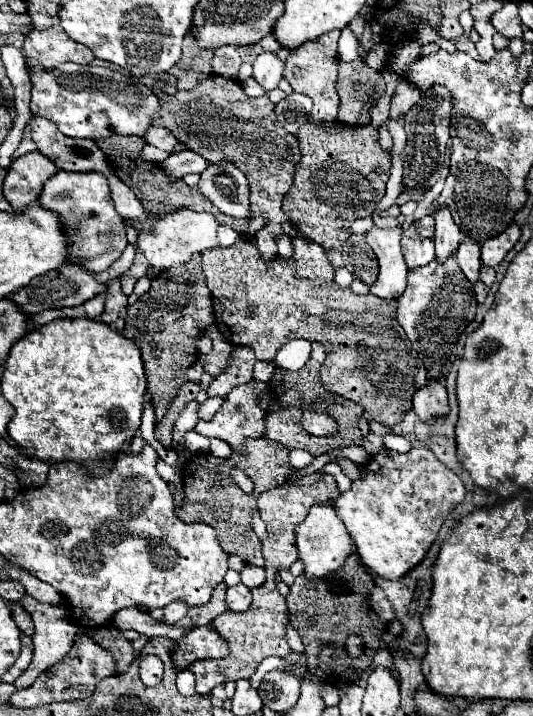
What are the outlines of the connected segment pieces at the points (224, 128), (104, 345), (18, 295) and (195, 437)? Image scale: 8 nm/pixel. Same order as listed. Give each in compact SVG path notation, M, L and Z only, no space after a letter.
M211 75L201 79L195 89L189 91L179 89L175 95L165 95L159 91L157 99L161 109L153 117L153 127L169 129L179 143L203 155L209 163L229 159L245 173L251 191L251 213L265 213L269 219L265 229L255 233L255 245L263 259L275 259L275 237L281 235L281 225L289 223L281 211L281 197L289 191L289 185L293 185L293 169L301 157L301 151L295 135L275 129L273 103L269 97L247 97L237 81Z
M65 317L39 325L13 345L3 363L1 393L15 407L15 417L7 427L9 437L27 457L53 463L77 461L91 475L109 473L113 465L107 461L131 443L141 425L145 383L139 347L109 325L89 317Z
M63 265L61 269L53 269L45 275L39 275L35 279L31 279L29 285L21 287L15 293L9 293L7 299L11 299L21 313L39 313L43 309L63 309L63 307L77 307L89 299L93 299L95 295L103 293L105 285L97 283L93 273L85 273L85 269L77 269L77 265Z
M195 429L187 431L185 439L187 439L187 447L191 449L191 453L203 453L203 451L209 451L209 439L205 439L205 435L199 435Z

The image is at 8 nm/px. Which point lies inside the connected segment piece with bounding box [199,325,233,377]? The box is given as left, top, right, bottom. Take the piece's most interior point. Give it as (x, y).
(218, 360)

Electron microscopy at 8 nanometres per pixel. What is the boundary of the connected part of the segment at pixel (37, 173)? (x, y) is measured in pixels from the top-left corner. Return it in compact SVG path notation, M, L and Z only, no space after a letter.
M39 151L27 153L9 165L3 181L3 197L15 211L27 211L37 203L45 181L49 181L55 173L57 167L53 161L47 161L45 155Z

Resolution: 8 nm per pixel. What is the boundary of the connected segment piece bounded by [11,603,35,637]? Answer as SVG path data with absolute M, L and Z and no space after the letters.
M11 603L11 605L13 605L13 619L17 619L19 629L21 629L27 637L33 637L33 633L35 633L35 625L33 625L31 615L29 615L25 609L21 609L19 603Z

